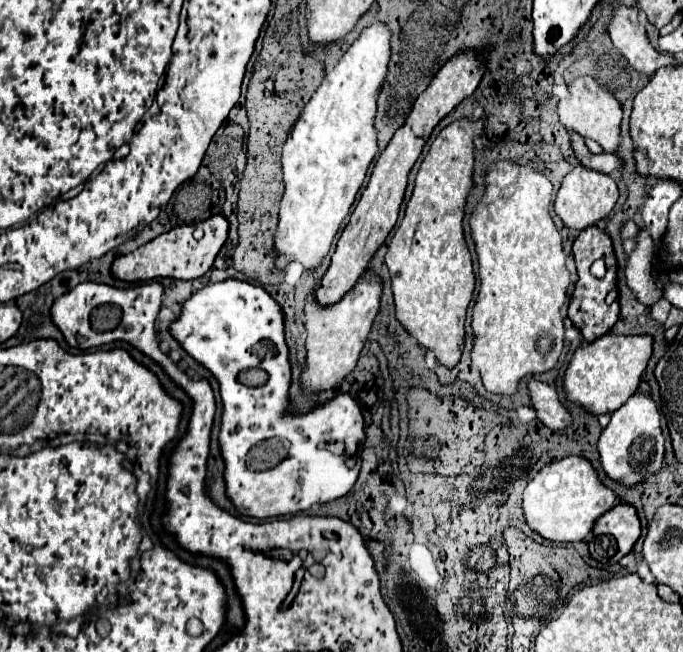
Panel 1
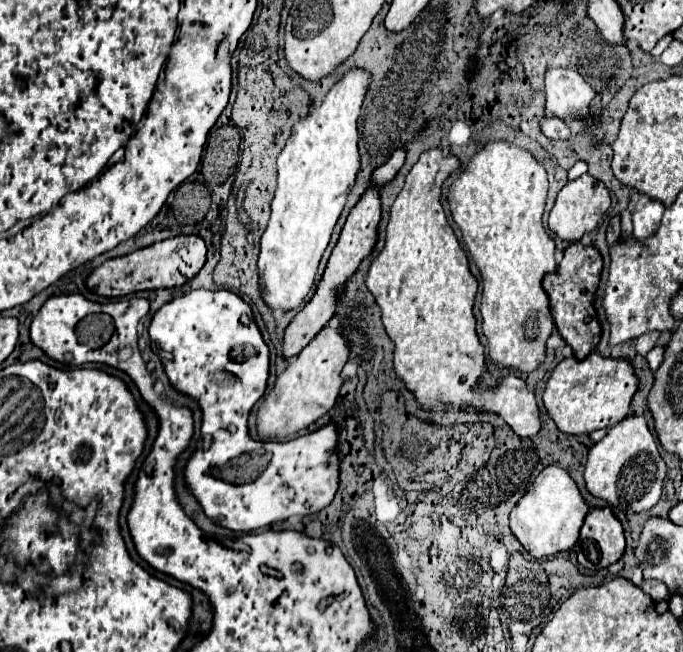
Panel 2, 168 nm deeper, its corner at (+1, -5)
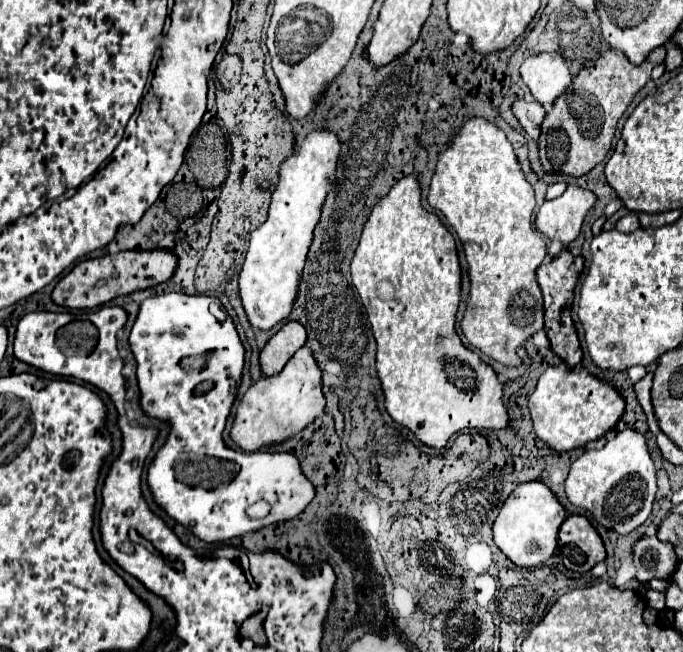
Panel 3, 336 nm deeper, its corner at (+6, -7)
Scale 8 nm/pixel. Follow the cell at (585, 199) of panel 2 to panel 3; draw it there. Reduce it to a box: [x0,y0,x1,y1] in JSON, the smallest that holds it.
[536,184,596,244]

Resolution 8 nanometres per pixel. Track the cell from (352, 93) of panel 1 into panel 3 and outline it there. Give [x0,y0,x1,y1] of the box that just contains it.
[238,128,340,330]

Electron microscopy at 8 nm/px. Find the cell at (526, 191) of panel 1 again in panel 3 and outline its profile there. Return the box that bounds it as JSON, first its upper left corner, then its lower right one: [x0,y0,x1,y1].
[428,118,546,366]

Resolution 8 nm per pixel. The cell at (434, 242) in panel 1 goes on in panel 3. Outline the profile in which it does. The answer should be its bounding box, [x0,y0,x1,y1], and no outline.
[350,174,510,448]

